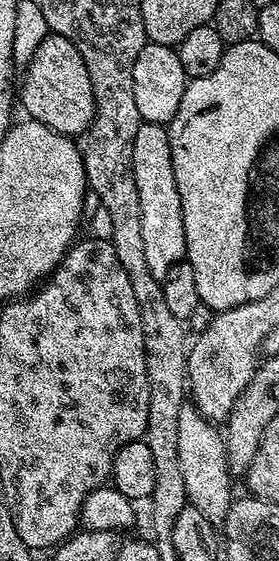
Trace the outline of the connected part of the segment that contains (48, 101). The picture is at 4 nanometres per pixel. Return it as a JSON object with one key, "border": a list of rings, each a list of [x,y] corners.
{"border":[[[48,34],[37,46],[36,52],[25,67],[23,72],[23,85],[18,85],[17,96],[23,99],[23,108],[28,117],[53,130],[57,130],[62,136],[72,138],[82,137],[87,127],[93,122],[95,117],[95,94],[93,92],[93,82],[89,76],[89,66],[85,66],[85,58],[81,58],[81,50],[69,38]]]}

